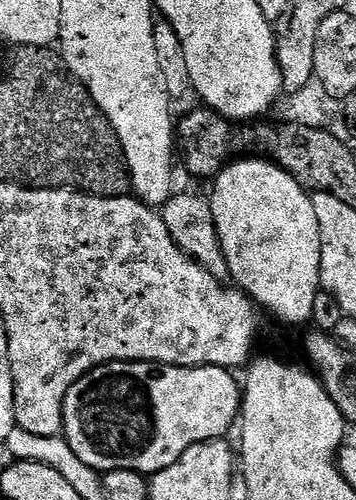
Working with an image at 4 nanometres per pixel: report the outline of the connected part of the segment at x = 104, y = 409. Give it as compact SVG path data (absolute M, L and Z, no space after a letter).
M109 361L107 365L98 365L92 371L85 373L70 388L66 396L64 419L62 420L66 442L72 447L72 451L76 451L76 455L84 463L88 463L88 467L98 470L99 474L105 475L117 469L127 469L128 471L136 471L137 473L145 473L147 475L159 473L168 467L172 467L172 463L176 463L176 459L180 459L180 455L184 455L184 451L188 451L188 447L199 445L202 441L216 441L225 438L227 436L226 432L233 425L235 428L236 422L240 417L244 393L240 388L239 378L237 381L234 376L235 374L231 370L221 369L218 365L183 367L181 365L156 365L152 361Z

